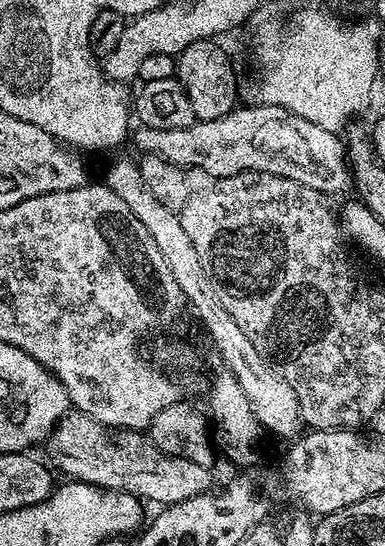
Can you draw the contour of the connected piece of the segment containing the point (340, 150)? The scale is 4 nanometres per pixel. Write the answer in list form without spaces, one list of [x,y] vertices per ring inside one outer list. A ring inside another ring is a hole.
[[[254,103],[254,108],[238,106],[223,118],[214,120],[198,120],[196,124],[183,130],[155,130],[144,126],[132,133],[131,144],[138,148],[138,153],[151,156],[162,156],[172,164],[183,169],[198,168],[207,174],[216,176],[234,176],[244,172],[266,172],[283,178],[291,178],[291,182],[299,182],[303,186],[311,186],[311,190],[319,190],[326,194],[350,191],[351,165],[347,155],[347,144],[338,133],[323,130],[323,126],[315,126],[315,122],[307,122],[307,118],[299,118],[291,114],[283,106]]]

